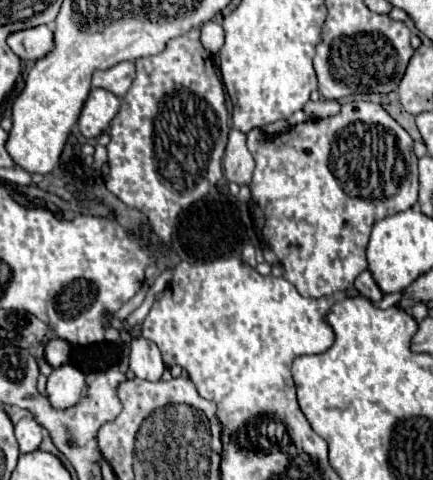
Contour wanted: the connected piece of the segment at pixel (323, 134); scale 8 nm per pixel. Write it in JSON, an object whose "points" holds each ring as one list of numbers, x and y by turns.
{"points":[[349,102,341,106,341,112,323,120,309,120,303,124,295,124,291,126,285,134,277,134,273,138,265,138,261,136,261,130,255,128,247,134,247,146,249,152,255,158,255,172,251,178,251,204,253,204,253,218,257,224,257,230,261,232,261,236,265,238,265,242,273,248,275,256,279,258,279,262,283,264,283,278,289,280,301,296,311,296,311,298,321,298,321,296,343,296,345,292,353,290,353,282,355,278,367,270,367,256,365,256,365,248,369,242,369,234,375,222,379,222,385,216,409,210,417,204,417,156,413,152,413,138,405,132,405,128,401,128,391,116,389,112,381,106,381,104,373,104,373,102]]}

